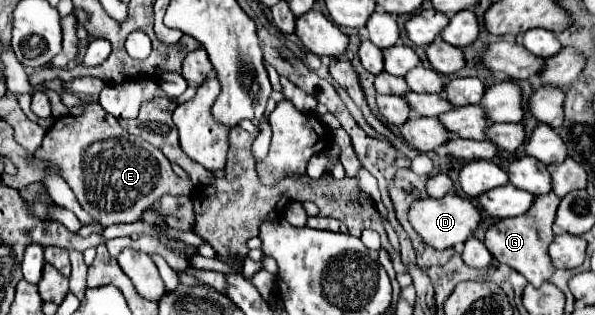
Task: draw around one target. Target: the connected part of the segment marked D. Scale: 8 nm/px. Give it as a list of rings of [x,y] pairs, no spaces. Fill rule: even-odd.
[[[445,194],[439,200],[419,198],[409,206],[407,216],[413,230],[423,238],[425,244],[431,244],[435,250],[445,250],[455,244],[463,244],[471,236],[471,232],[479,226],[479,220],[481,220],[481,212],[471,200],[459,198],[455,194]]]

